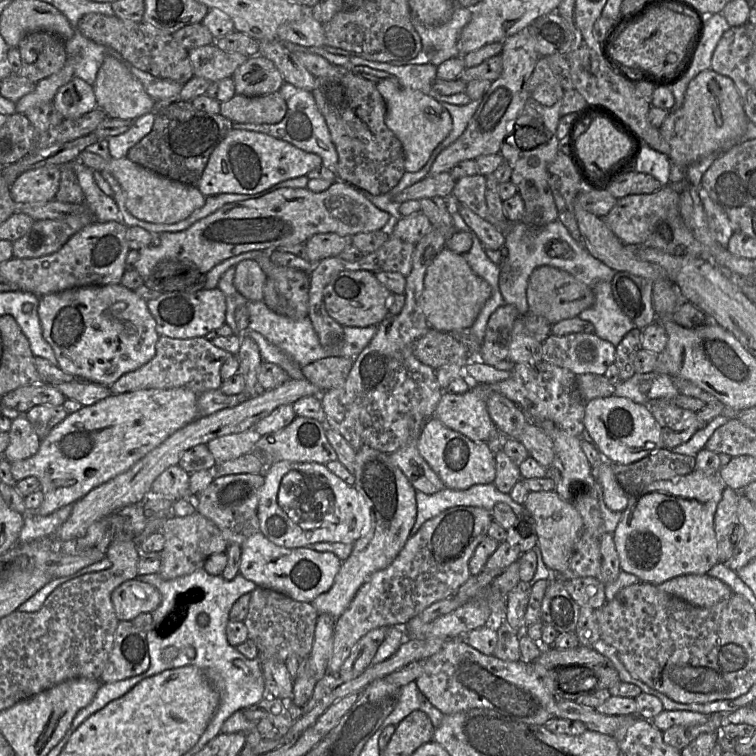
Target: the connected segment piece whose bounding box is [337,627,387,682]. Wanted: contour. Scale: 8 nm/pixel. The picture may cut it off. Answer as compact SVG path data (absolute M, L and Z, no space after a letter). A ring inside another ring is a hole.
M379 627L365 634L353 647L337 677L350 681L360 676L373 664L373 658L385 639L387 627Z

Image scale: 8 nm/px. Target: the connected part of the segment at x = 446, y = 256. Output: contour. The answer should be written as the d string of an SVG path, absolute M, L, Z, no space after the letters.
M445 246L426 271L423 312L430 328L445 333L464 332L473 325L491 292L491 286L471 269L465 256Z

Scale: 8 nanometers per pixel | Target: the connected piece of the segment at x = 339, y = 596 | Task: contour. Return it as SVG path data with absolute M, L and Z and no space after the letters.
M362 447L356 451L354 469L354 487L365 500L370 512L370 527L355 543L349 558L342 562L331 589L319 595L312 605L319 614L328 614L338 619L349 607L359 588L375 572L387 568L403 549L411 536L411 529L417 515L416 491L403 472L389 458L389 454L380 452L370 447Z

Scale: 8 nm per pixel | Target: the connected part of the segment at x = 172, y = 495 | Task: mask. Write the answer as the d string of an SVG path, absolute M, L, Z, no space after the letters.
M179 465L164 470L153 482L151 493L163 495L173 502L192 498L189 493L190 474Z

